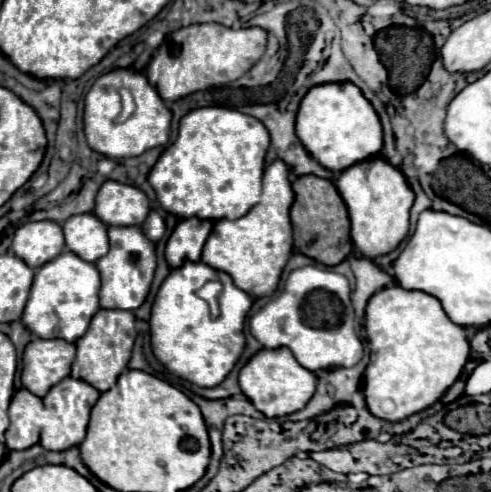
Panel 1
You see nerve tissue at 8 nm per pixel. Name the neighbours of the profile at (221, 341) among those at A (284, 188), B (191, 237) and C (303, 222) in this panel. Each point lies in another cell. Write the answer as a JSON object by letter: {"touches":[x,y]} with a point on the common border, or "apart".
{"A":{"touches":[230,276]},"B":{"touches":[184,263]},"C":"apart"}

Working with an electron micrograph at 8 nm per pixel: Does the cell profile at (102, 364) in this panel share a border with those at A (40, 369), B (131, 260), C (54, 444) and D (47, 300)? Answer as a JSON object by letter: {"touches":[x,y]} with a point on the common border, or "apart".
{"A":{"touches":[74,359]},"B":{"touches":[117,308]},"C":{"touches":[86,382]},"D":{"touches":[87,326]}}

